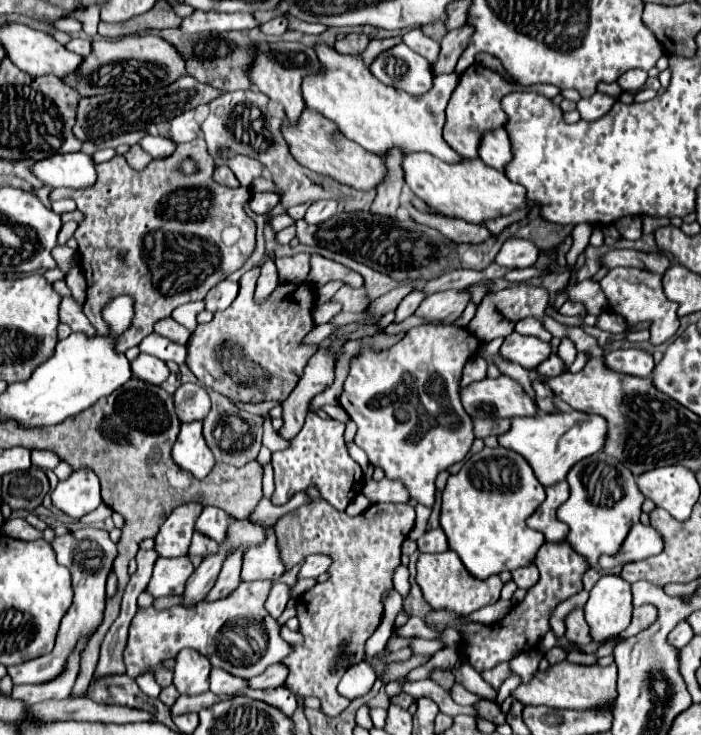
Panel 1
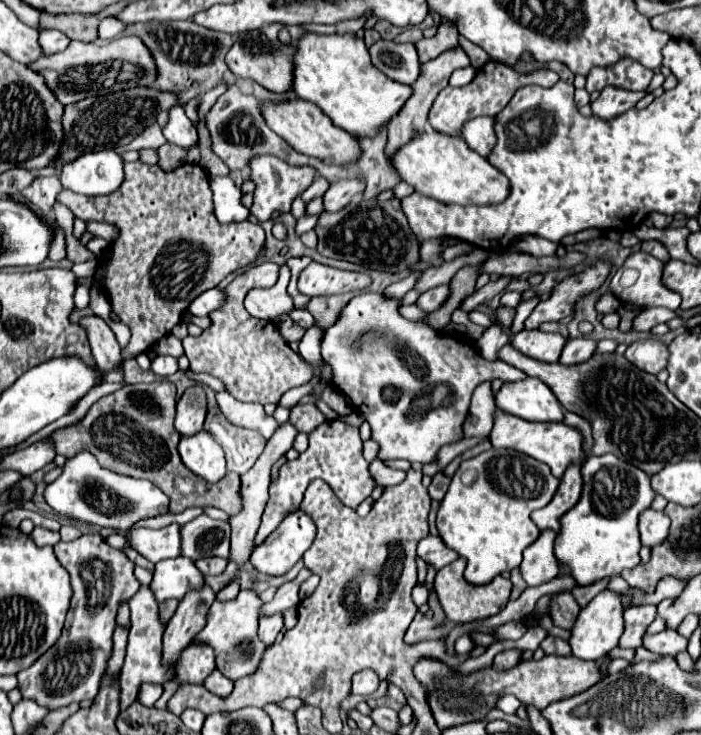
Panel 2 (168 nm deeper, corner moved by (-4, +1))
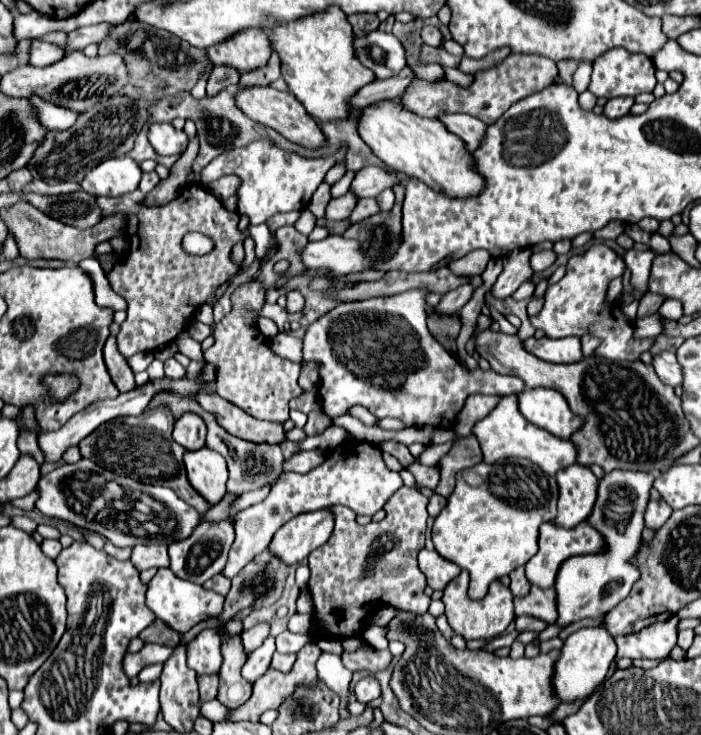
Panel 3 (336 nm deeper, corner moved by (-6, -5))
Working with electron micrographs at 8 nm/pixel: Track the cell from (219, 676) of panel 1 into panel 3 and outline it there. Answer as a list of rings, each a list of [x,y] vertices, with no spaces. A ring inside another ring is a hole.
[[[198,676],[200,678],[200,700],[214,700],[218,694],[218,676]]]

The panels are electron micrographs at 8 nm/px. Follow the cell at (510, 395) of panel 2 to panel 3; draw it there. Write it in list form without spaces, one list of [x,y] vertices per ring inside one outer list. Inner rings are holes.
[[[534,388],[520,392],[520,412],[532,424],[552,432],[558,438],[570,438],[584,424],[584,418],[570,412],[568,402],[556,390]]]

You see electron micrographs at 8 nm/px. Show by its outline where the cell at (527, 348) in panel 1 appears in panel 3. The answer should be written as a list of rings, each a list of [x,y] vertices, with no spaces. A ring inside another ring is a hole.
[[[532,336],[532,338],[524,340],[524,346],[530,354],[534,354],[546,362],[568,364],[568,362],[580,362],[584,358],[578,336],[568,336],[568,338],[558,338],[558,340],[548,338],[548,336],[536,340]]]

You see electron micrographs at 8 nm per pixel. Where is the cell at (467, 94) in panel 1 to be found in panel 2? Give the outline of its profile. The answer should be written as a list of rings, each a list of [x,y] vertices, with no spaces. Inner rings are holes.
[[[486,62],[478,74],[474,76],[474,80],[468,84],[468,86],[462,86],[462,88],[452,88],[452,86],[446,86],[438,98],[434,100],[432,104],[432,110],[430,110],[430,124],[434,130],[446,134],[446,136],[462,136],[462,126],[470,120],[470,118],[476,118],[476,116],[496,116],[504,110],[504,106],[510,102],[510,98],[514,96],[514,92],[522,86],[528,86],[528,84],[538,84],[538,86],[554,86],[558,82],[558,74],[552,72],[552,70],[538,70],[538,72],[532,72],[532,74],[518,74],[514,72],[510,66],[506,64],[500,64],[500,62]]]

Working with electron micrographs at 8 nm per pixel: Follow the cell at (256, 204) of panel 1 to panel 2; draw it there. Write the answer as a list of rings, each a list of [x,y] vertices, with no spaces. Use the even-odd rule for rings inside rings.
[[[260,156],[250,162],[250,178],[256,182],[254,190],[254,204],[250,206],[252,216],[256,216],[260,222],[270,220],[274,212],[290,212],[290,204],[296,196],[300,196],[314,180],[314,170],[304,166],[288,166],[284,160],[274,158],[274,156]]]

